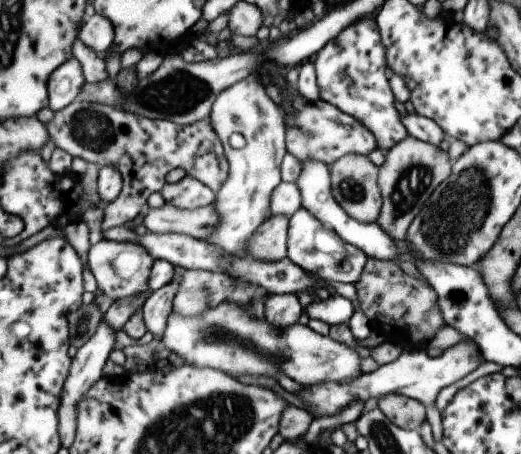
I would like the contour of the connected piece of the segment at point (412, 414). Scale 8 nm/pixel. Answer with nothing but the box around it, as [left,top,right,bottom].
[377,394,424,430]

